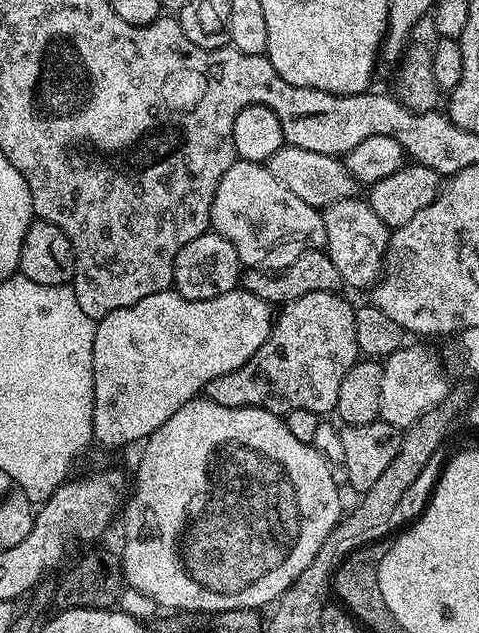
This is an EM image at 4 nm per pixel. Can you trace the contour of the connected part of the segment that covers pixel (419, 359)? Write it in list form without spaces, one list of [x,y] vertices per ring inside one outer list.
[[[412,343],[405,344],[404,348],[383,358],[382,364],[382,391],[378,395],[380,408],[379,420],[393,425],[401,431],[410,428],[426,411],[436,405],[441,405],[449,395],[450,384],[444,378],[442,370],[436,366],[436,361],[424,349]]]

